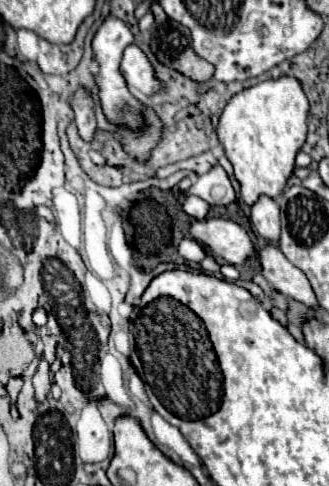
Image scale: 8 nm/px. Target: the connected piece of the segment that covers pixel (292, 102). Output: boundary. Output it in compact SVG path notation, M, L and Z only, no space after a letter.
M291 76L249 86L227 102L219 116L217 136L233 164L235 178L241 182L241 198L245 204L255 204L261 194L277 198L285 190L295 168L295 154L307 136L307 112L309 100L301 82Z

